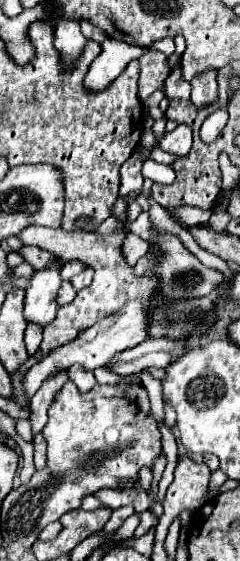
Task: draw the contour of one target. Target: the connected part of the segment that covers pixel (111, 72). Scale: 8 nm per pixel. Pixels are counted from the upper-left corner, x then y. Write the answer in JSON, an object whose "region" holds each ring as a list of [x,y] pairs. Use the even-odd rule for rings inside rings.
{"region":[[[104,39],[102,43],[102,53],[94,59],[84,85],[88,91],[102,91],[106,89],[132,59],[140,59],[144,49],[128,45],[118,39]]]}

